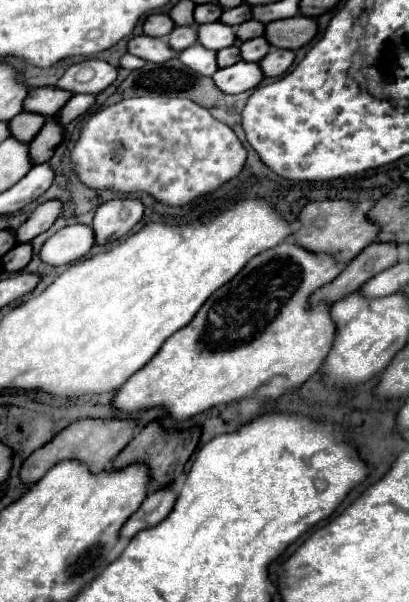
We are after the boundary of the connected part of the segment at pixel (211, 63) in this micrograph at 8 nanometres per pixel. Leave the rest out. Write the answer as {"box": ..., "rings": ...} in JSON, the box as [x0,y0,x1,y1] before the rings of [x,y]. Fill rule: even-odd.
{"box":[178,43,218,77],"rings":[[[198,43],[192,45],[192,47],[188,47],[188,49],[184,49],[184,51],[178,55],[178,59],[180,59],[186,67],[190,67],[192,71],[196,71],[196,73],[200,73],[200,75],[204,75],[204,77],[212,77],[212,73],[218,69],[218,65],[216,65],[216,53],[204,49],[204,47],[198,45]]]}

